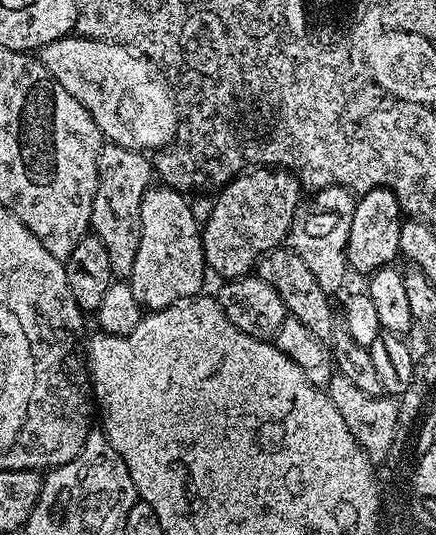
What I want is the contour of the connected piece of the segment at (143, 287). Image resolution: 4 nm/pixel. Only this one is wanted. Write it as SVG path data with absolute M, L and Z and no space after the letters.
M152 185L141 200L141 244L137 248L137 261L129 279L133 296L137 296L144 311L164 310L177 300L194 298L204 289L203 274L208 273L207 261L203 255L203 232L201 223L194 219L191 203L186 193L174 190L172 186Z

